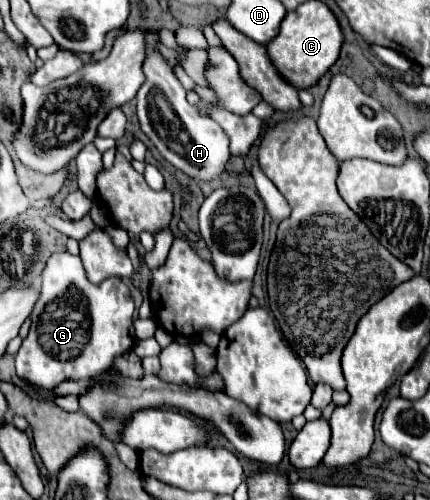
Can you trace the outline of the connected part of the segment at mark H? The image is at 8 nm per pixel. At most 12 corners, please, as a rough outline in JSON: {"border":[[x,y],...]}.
{"border":[[148,36],[140,130],[196,182],[230,160],[228,134],[188,104]]}

